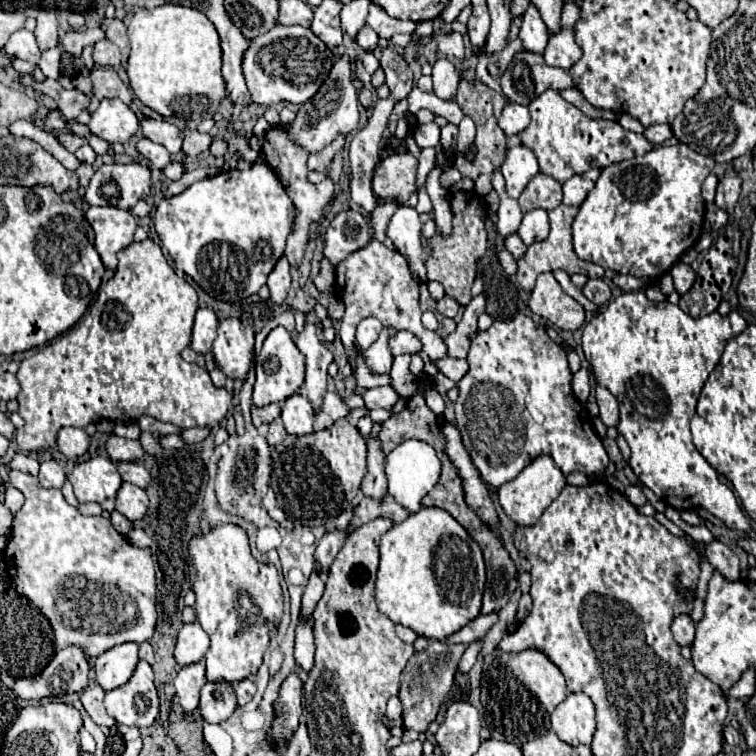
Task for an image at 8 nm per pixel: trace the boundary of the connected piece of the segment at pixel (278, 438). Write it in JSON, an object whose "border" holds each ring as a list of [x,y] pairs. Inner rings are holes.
{"border":[[[278,418],[278,420],[274,420],[274,422],[270,424],[270,432],[268,432],[266,440],[268,440],[270,446],[276,446],[276,444],[280,444],[284,438],[286,438],[286,430],[284,430],[282,420]]]}

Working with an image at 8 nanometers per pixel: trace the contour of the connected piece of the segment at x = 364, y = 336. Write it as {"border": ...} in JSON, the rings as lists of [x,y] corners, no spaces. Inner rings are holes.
{"border":[[[364,318],[356,328],[356,346],[358,346],[358,350],[366,350],[372,342],[376,342],[380,330],[382,330],[382,324],[378,320]]]}

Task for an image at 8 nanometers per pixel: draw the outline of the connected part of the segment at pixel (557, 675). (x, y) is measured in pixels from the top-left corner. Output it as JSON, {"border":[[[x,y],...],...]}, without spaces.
{"border":[[[494,650],[484,658],[480,702],[492,738],[522,746],[528,740],[544,736],[550,730],[550,712],[566,696],[568,688],[562,672],[538,650],[524,650],[518,654]]]}

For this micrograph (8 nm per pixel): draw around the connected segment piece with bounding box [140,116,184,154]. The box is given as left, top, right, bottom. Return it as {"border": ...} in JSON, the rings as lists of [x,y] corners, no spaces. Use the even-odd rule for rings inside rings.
{"border":[[[142,116],[140,126],[142,126],[142,134],[148,140],[162,144],[170,154],[176,154],[182,150],[184,136],[182,136],[182,130],[176,128],[174,124],[166,122],[166,120],[152,120],[152,118]]]}

